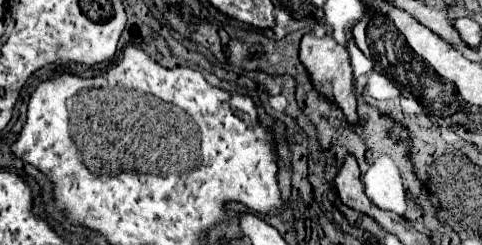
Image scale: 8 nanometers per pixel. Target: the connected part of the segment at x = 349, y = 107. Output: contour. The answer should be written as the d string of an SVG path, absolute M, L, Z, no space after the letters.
M305 34L301 40L301 50L299 58L307 72L313 78L315 90L325 94L329 100L333 100L347 116L347 122L357 124L357 94L353 88L353 70L351 70L351 60L345 44L339 44L331 34L325 34L323 38L317 38L315 34Z

